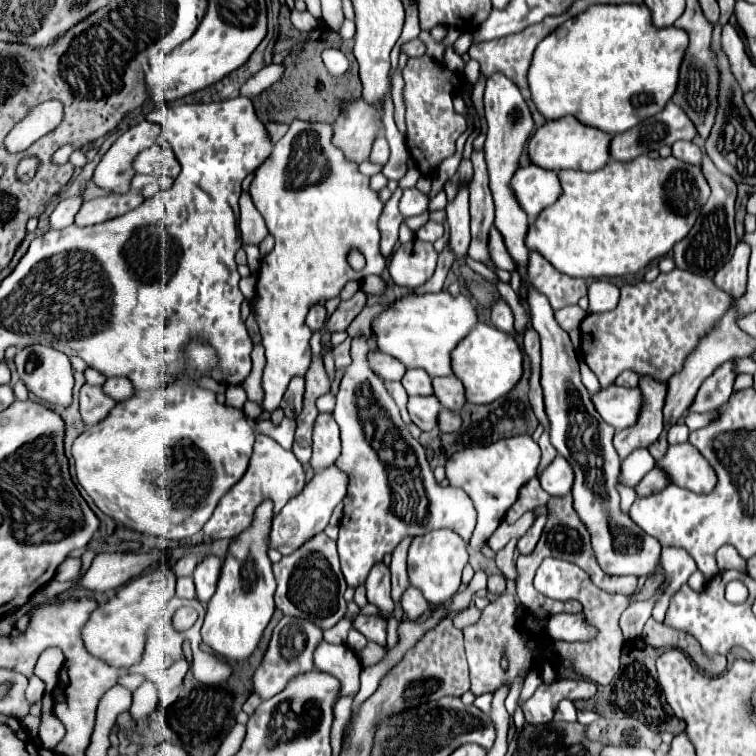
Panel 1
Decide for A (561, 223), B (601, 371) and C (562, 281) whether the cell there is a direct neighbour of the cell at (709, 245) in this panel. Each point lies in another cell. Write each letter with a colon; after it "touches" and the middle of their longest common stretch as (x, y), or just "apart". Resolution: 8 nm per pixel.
A: touches (699, 208)
B: touches (694, 272)
C: apart

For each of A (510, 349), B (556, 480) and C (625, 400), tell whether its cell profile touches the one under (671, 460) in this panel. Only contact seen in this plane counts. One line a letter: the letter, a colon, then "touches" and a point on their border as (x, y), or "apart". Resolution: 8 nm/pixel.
A: apart
B: apart
C: apart

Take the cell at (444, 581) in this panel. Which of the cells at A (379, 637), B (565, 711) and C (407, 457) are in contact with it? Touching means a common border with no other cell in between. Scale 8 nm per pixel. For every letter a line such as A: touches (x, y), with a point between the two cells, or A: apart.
A: apart
B: apart
C: touches (444, 528)

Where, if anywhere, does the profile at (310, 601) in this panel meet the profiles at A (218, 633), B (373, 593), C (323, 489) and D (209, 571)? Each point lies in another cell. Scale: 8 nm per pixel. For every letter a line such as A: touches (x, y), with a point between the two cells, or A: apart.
A: touches (275, 585)
B: apart
C: touches (303, 542)
D: apart

